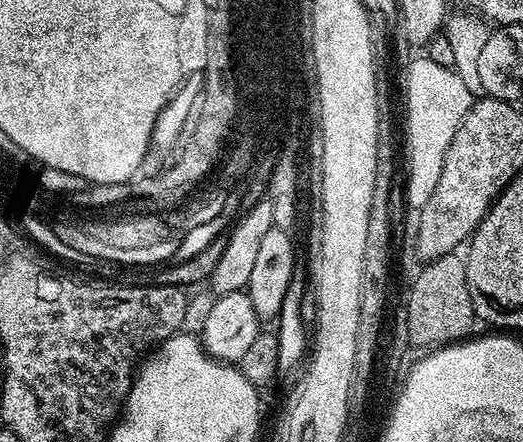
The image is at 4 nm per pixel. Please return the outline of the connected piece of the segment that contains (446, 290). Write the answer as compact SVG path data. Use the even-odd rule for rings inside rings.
M453 251L444 257L439 257L427 262L424 269L412 281L408 289L408 306L403 307L404 325L408 328L408 337L417 345L420 351L435 351L441 347L447 347L453 343L460 343L469 336L472 329L472 321L477 320L476 312L470 299L470 287L466 283L465 258L459 252Z

